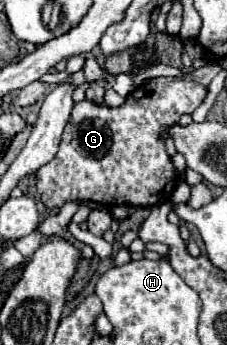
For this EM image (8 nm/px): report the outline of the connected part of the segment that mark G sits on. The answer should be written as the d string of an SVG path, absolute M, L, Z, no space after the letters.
M159 77L149 81L143 91L139 99L131 93L121 107L91 101L75 103L57 157L35 173L37 191L45 207L63 207L75 199L95 201L105 207L153 207L171 195L175 181L165 177L165 167L175 165L167 155L163 133L181 115L193 113L203 103L207 89L191 77Z

